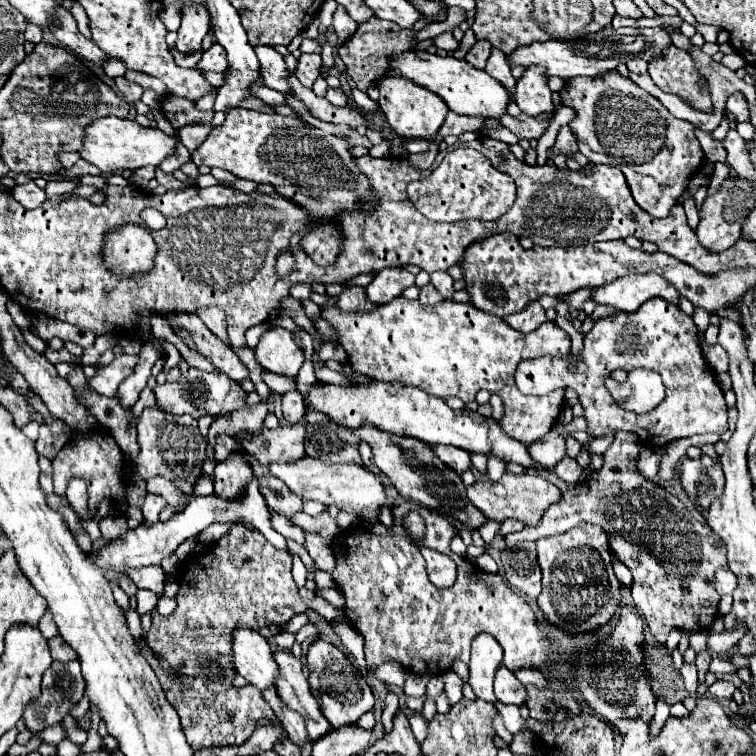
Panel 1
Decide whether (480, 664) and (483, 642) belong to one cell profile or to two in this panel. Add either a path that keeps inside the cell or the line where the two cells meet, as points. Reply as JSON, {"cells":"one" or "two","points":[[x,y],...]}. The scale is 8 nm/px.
{"cells":"one","points":[[483,653]]}

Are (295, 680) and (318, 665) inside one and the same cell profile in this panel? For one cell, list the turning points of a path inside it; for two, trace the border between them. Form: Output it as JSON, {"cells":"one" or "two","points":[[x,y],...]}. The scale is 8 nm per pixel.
{"cells":"two","points":[[305,661],[311,691],[315,699],[317,699],[323,715],[334,729]]}

